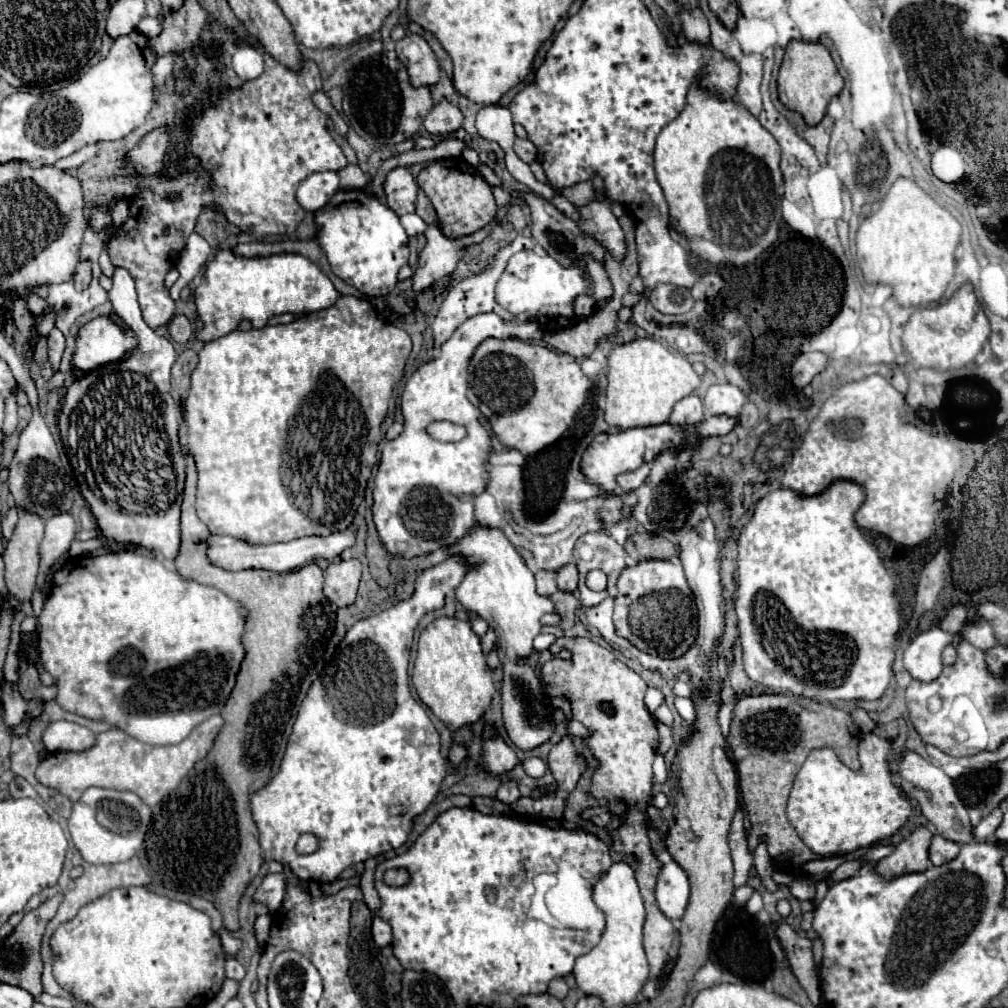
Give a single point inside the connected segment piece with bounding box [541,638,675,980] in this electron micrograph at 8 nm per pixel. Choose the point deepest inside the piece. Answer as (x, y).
(606, 696)

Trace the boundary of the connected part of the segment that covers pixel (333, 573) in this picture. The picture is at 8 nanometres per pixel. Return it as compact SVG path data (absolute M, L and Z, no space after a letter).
M357 558L335 562L325 570L323 594L339 608L351 606L357 598L359 580L361 580L361 562Z

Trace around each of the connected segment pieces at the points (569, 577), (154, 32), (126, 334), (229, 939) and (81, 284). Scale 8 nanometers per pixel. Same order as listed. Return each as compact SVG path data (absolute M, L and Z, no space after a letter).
M565 564L557 572L557 584L559 584L559 590L563 592L575 592L577 590L577 566Z
M147 16L147 18L143 18L143 20L139 22L139 28L137 28L137 30L141 30L147 38L153 38L153 36L159 36L159 34L161 34L163 26L161 26L161 20L159 20L159 18Z
M97 316L81 326L71 364L79 374L87 374L101 364L117 362L137 350L137 336L131 328L121 328L107 316Z
M221 930L219 934L221 934L221 940L223 940L223 950L227 952L227 956L235 956L235 954L239 952L239 948L241 948L241 940L233 938L227 930Z
M79 260L77 270L75 270L75 276L73 276L75 288L77 290L85 290L89 286L91 278L93 278L93 274L91 274L91 262L89 260Z

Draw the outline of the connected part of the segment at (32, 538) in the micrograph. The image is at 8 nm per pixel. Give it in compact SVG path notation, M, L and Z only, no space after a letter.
M19 508L19 522L3 552L5 582L9 592L27 602L35 590L39 572L39 544L43 540L43 518Z

